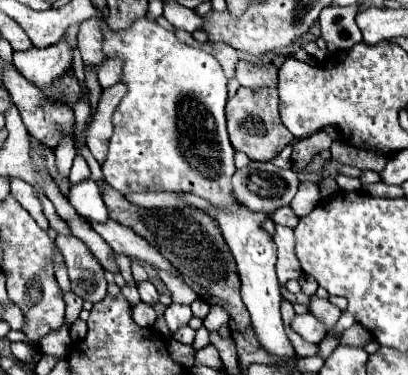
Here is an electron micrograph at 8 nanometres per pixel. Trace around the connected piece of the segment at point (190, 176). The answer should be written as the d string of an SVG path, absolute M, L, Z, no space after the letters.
M142 16L132 22L126 30L110 30L104 22L100 26L104 34L104 58L122 60L122 84L128 86L128 94L122 98L118 108L114 110L114 134L110 138L108 154L102 164L102 172L106 182L122 194L128 192L190 192L202 196L220 208L218 224L226 244L232 250L232 256L238 264L238 276L242 280L242 302L250 312L252 328L256 332L258 342L268 354L278 358L294 358L294 346L284 330L282 316L280 316L280 284L276 278L276 246L272 236L262 230L262 222L268 218L262 212L250 212L240 206L230 188L230 178L236 170L234 166L234 148L228 140L226 132L226 76L220 62L206 50L188 46L176 38L174 32L166 30L158 22Z

